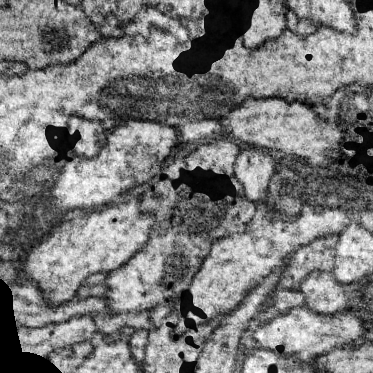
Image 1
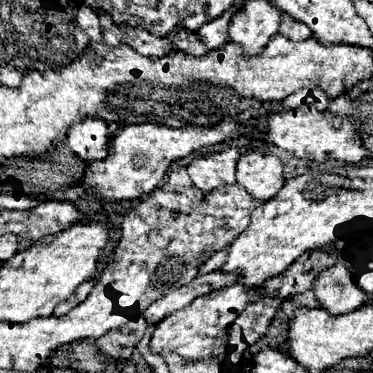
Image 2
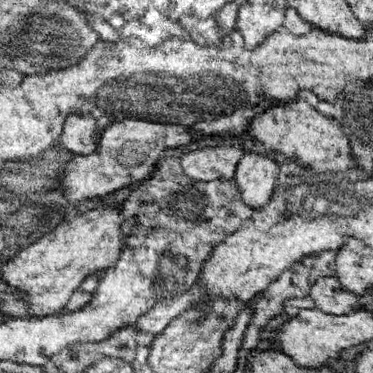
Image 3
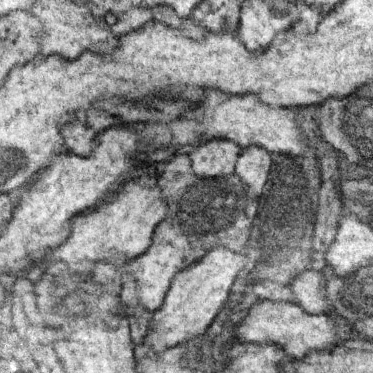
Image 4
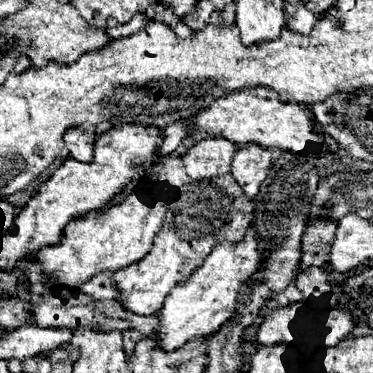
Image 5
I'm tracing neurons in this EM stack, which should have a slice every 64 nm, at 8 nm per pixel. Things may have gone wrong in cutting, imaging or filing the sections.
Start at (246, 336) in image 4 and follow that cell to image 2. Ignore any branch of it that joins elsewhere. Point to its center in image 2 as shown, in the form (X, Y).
(317, 341)

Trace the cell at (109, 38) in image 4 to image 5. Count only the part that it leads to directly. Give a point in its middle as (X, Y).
(46, 31)

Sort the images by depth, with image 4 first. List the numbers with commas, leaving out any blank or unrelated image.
4, 5, 1, 3, 2

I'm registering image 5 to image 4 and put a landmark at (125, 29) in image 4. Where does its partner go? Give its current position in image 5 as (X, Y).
(126, 32)

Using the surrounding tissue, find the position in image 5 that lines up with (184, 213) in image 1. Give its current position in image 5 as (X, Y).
(183, 216)

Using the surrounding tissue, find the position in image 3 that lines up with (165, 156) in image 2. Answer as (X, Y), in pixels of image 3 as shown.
(157, 149)

